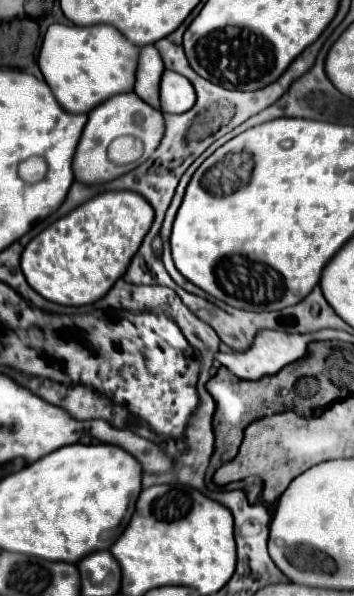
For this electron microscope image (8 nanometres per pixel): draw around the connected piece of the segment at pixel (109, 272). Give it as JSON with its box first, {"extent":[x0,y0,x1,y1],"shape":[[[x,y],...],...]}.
{"extent":[21,192,153,306],"shape":[[[105,192],[77,206],[35,236],[23,250],[21,270],[43,298],[63,306],[85,306],[101,300],[127,272],[153,222],[151,204],[135,192]]]}

